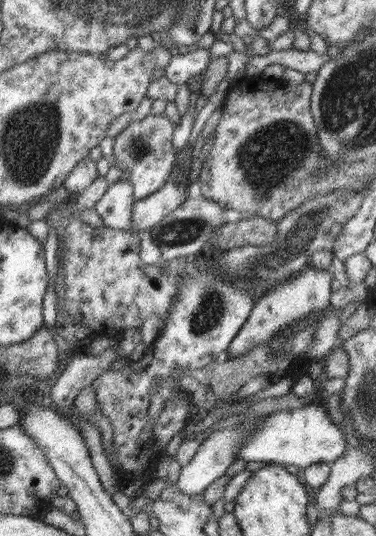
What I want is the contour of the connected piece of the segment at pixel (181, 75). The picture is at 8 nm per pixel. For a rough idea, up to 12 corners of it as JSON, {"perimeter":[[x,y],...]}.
{"perimeter":[[209,48],[172,56],[165,77],[175,83],[200,74],[210,62]]}

